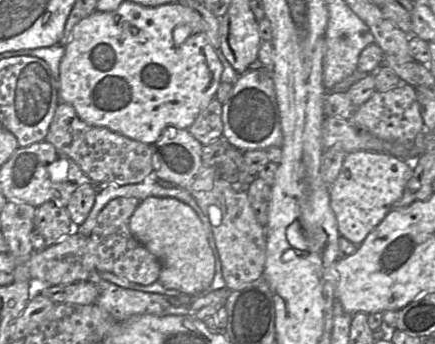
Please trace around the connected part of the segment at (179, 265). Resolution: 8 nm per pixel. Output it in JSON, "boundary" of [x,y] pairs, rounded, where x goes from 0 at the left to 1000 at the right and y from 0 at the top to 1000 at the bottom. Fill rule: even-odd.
{"boundary":[[[340,573],[322,587],[297,645],[303,683],[370,765],[363,817],[382,840],[402,840],[428,858],[469,852],[485,828],[494,799],[494,750],[480,715],[467,651],[451,616],[428,590],[400,573]]]}

